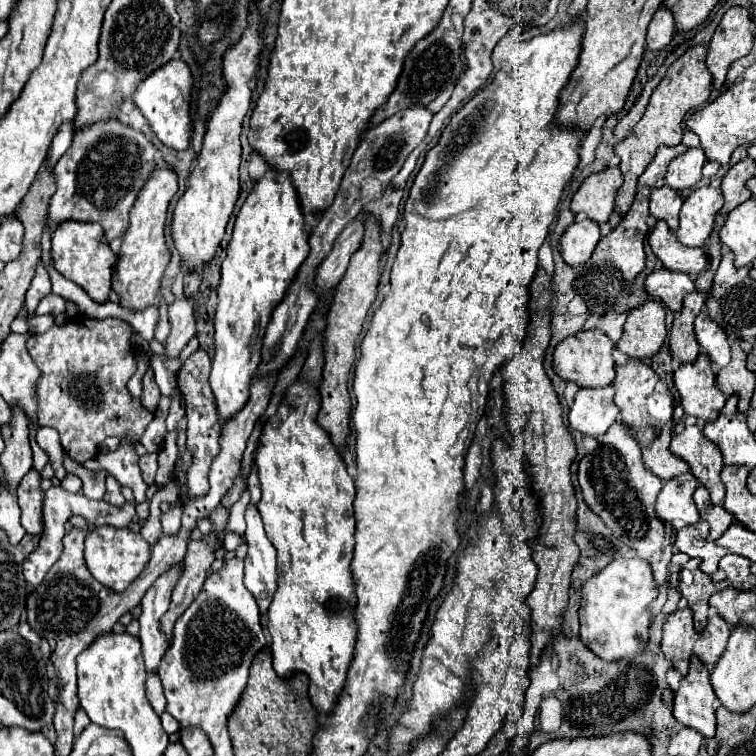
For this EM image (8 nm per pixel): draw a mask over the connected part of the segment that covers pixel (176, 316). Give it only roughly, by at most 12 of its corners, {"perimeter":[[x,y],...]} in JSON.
{"perimeter":[[178,299],[168,307],[172,331],[164,343],[176,359],[196,335],[194,301]]}

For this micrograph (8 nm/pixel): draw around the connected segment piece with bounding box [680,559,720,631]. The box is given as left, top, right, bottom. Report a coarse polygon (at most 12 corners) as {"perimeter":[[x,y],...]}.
{"perimeter":[[698,559],[684,563],[680,593],[694,611],[694,629],[708,619],[708,599],[720,587]]}

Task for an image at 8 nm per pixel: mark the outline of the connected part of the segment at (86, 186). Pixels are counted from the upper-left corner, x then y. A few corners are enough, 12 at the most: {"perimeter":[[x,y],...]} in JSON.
{"perimeter":[[118,117],[84,125],[54,167],[48,217],[122,239],[156,147]]}

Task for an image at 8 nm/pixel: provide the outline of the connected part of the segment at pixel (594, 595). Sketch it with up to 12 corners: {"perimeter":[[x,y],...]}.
{"perimeter":[[614,559],[580,589],[600,659],[646,647],[658,597],[646,561]]}

